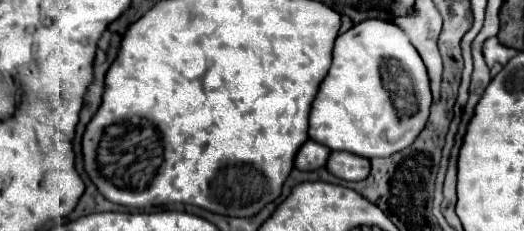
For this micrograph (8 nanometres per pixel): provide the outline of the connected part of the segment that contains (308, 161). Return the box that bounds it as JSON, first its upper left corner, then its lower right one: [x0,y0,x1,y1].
[295,141,331,171]

